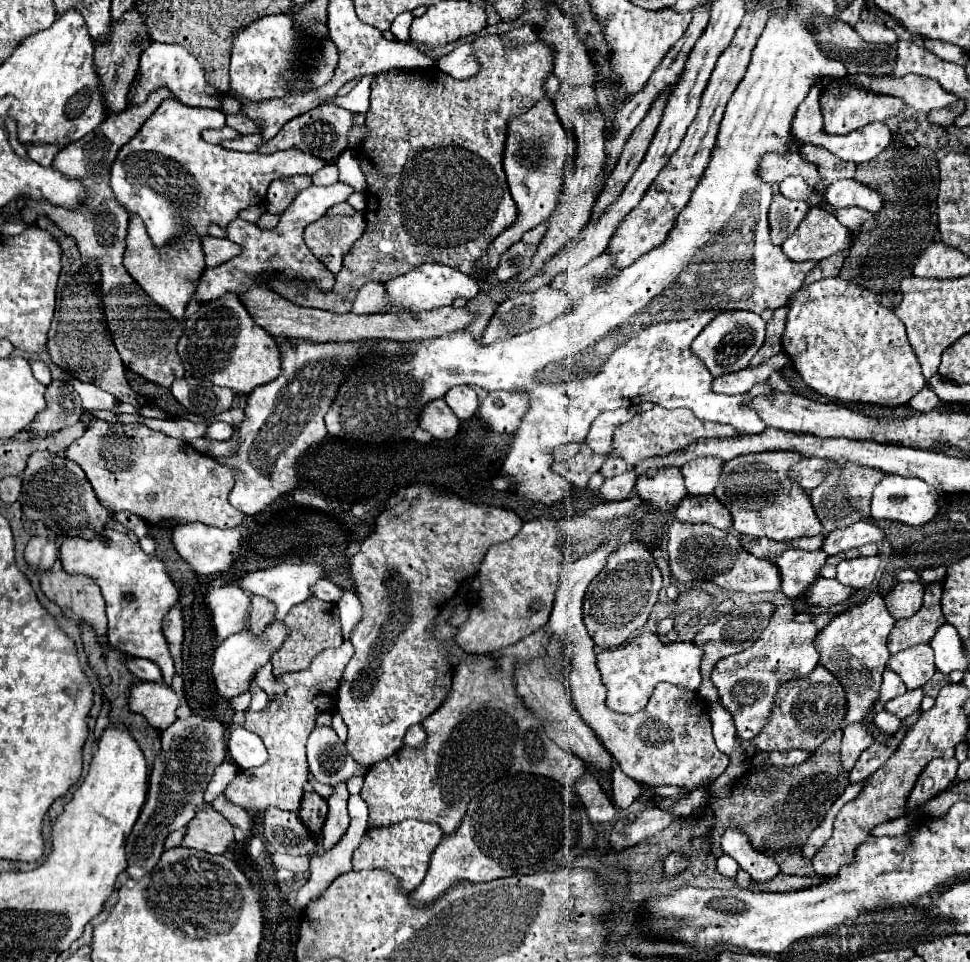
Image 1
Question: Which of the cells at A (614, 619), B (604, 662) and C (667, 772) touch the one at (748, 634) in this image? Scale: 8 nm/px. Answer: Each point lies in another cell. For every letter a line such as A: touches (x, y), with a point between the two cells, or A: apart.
A: apart
B: touches (700, 663)
C: touches (702, 698)

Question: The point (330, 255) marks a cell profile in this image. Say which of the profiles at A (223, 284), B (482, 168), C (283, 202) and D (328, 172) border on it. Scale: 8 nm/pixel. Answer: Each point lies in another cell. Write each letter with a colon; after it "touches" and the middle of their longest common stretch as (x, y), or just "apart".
A: touches (310, 250)
B: touches (353, 242)
C: apart
D: apart

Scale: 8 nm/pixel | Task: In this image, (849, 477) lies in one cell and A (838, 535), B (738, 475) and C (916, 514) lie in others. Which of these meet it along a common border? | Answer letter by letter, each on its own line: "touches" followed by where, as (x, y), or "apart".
A: touches (848, 525)
B: touches (816, 513)
C: touches (869, 507)

